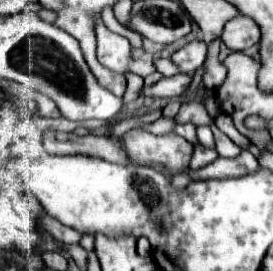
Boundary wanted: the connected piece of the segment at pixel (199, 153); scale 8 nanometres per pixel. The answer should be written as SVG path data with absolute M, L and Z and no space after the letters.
M196 145L194 147L194 155L192 155L192 161L190 161L190 169L202 169L206 167L208 163L212 163L214 159L218 157L216 149L208 149L208 147L202 147L202 145Z

